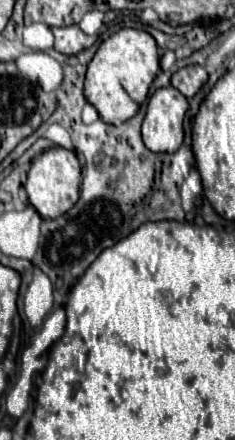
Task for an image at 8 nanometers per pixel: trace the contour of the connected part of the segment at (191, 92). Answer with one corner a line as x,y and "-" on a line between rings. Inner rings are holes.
190,65
172,75
172,87
178,89
184,97
192,99
208,81
208,73
200,65

